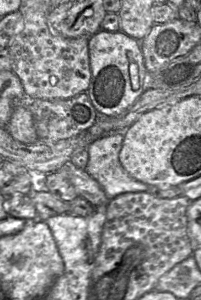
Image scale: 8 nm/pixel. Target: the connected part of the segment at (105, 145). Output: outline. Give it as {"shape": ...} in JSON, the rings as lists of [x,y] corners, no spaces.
{"shape":[[[124,132],[111,133],[94,140],[87,148],[89,159],[85,170],[99,183],[109,200],[123,193],[146,192],[151,194],[153,186],[132,178],[121,165],[119,152],[123,139]]]}

